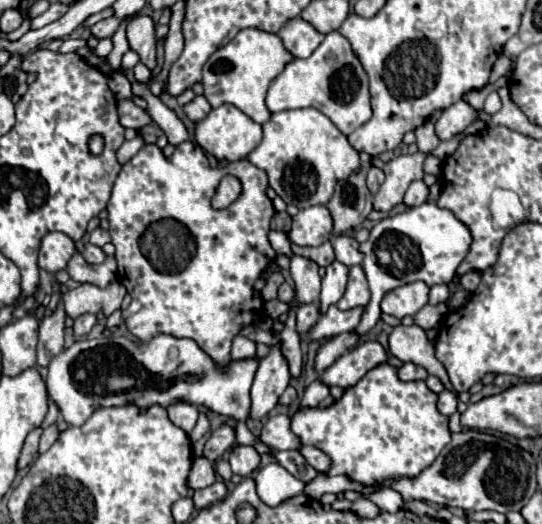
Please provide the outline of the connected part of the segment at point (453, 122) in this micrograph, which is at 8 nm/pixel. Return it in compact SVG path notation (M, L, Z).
M459 100L447 110L443 110L441 118L435 122L435 132L441 140L451 140L455 134L461 134L469 124L473 124L478 118L485 121L491 116L469 106L465 100Z

